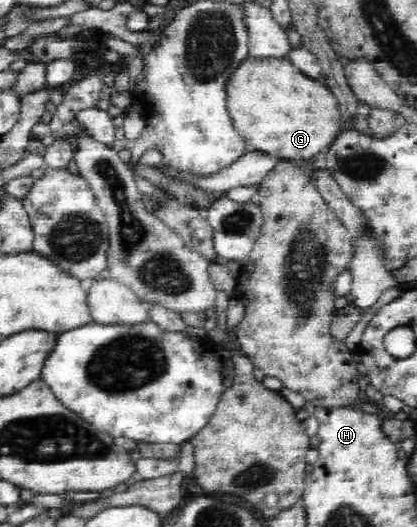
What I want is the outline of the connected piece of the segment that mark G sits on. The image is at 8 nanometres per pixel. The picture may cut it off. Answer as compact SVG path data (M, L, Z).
M274 58L255 60L247 59L228 86L229 113L233 118L233 126L241 136L245 137L250 150L279 158L283 161L313 161L318 153L327 153L342 130L342 115L339 100L321 81L310 77L286 59Z

